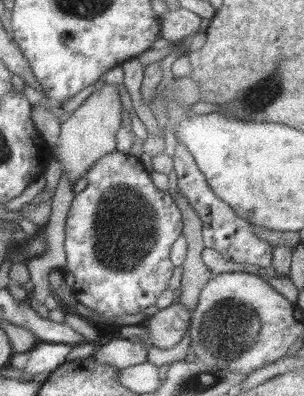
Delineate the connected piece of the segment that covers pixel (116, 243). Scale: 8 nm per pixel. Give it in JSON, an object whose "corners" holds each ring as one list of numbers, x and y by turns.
{"corners":[[115,150,101,156,89,169,87,186,75,194,66,217,64,248,66,251,66,272,73,273,75,284,72,293,77,302,95,311,96,317,89,317,97,328,113,327,123,315,135,315,157,303,159,296,169,287,174,264,170,251,175,240,182,234,181,210,169,192,158,190,149,171,141,159]]}

